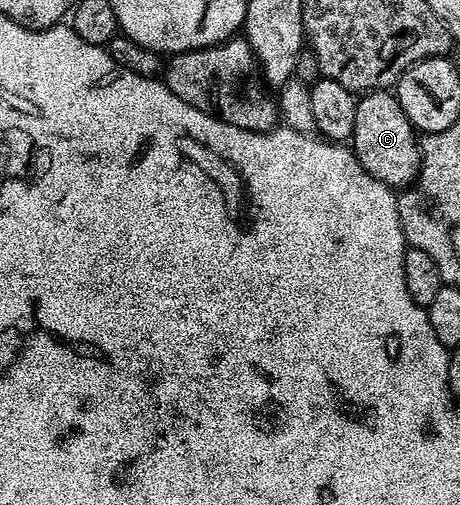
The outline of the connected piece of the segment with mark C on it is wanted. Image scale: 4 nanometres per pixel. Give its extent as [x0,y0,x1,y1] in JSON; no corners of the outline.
[352,90,422,189]

